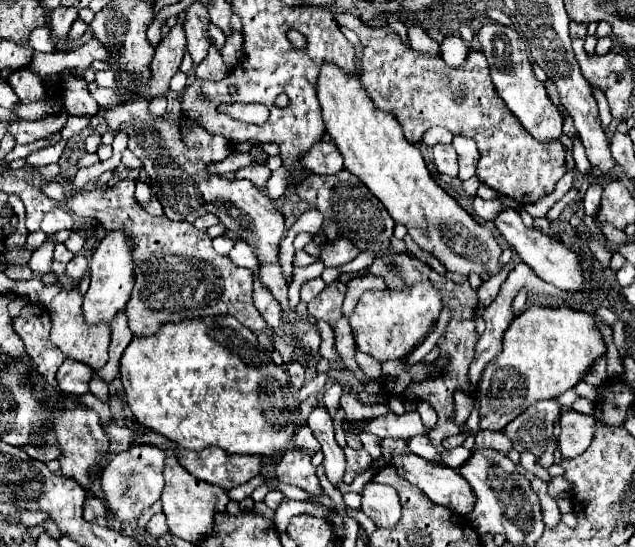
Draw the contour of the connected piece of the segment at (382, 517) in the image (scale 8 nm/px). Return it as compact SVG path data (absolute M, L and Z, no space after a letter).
M369 481L361 491L361 509L379 529L393 529L401 519L397 491L389 485Z

